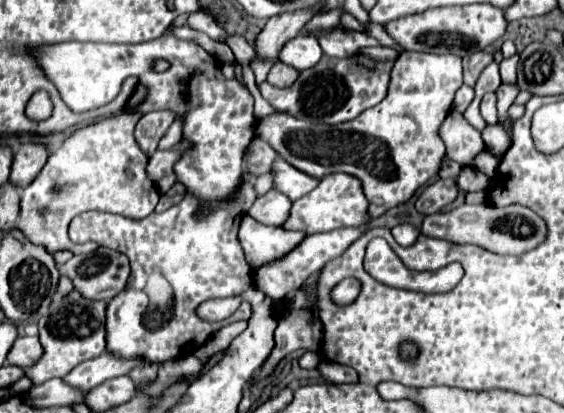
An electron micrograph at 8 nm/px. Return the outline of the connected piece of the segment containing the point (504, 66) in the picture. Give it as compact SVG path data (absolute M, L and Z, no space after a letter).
M513 54L511 58L503 58L503 62L501 62L501 78L503 78L503 82L505 82L505 80L515 82L517 60L519 60L519 54Z

